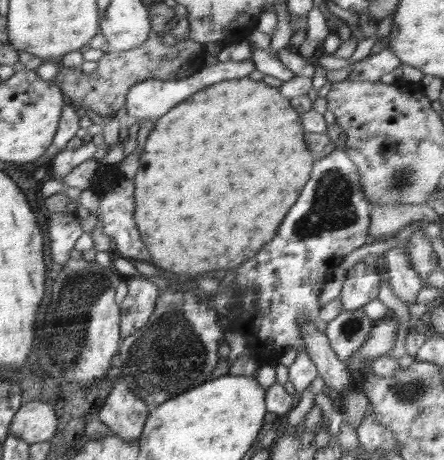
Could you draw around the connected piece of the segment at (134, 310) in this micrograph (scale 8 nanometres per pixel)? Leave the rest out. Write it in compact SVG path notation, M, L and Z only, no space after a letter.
M128 278L129 293L121 303L121 334L124 337L140 333L140 328L147 325L156 309L155 301L159 300L160 290L155 283L147 279Z

